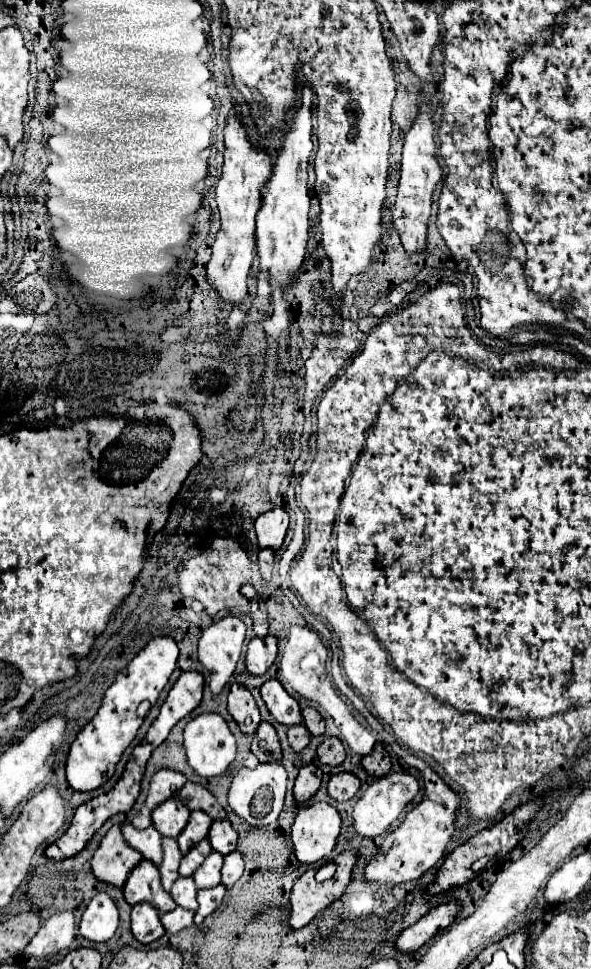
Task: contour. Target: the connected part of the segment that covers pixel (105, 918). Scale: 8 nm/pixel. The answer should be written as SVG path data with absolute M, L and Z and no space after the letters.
M100 891L88 903L82 921L80 921L80 935L90 941L108 941L120 923L120 911L116 901L106 893Z

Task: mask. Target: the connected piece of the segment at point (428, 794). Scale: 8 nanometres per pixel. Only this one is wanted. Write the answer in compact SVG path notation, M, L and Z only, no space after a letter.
M394 739L390 741L390 745L398 757L402 757L410 767L414 767L422 773L424 797L406 815L402 825L398 825L396 831L390 831L384 837L384 841L378 847L378 855L364 869L366 879L378 881L378 883L402 883L406 879L418 879L424 871L434 867L444 857L446 847L456 833L456 819L458 819L458 809L460 809L460 795L454 789L450 789L444 783L444 779L432 767L426 765L426 761L404 751Z

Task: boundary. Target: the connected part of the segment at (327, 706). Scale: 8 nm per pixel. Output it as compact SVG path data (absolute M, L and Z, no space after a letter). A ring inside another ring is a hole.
M294 625L290 627L290 635L288 635L288 643L286 643L286 649L284 649L284 655L280 659L280 673L282 677L290 683L290 687L300 693L302 697L318 703L332 719L334 723L338 725L338 729L342 731L344 735L344 741L350 745L350 749L358 755L366 755L372 751L376 739L370 731L366 731L356 719L354 715L350 713L348 705L344 703L344 699L338 695L338 691L334 689L332 685L332 679L326 671L326 659L328 659L328 651L322 643L322 639L316 635L316 631L308 629L308 627L302 627L302 625Z

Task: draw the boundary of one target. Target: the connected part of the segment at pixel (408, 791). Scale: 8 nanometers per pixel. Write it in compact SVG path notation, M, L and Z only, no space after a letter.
M388 773L380 779L376 779L356 801L354 805L354 827L362 837L378 837L384 831L388 831L396 819L400 817L400 813L416 799L416 795L420 793L420 783L414 775L410 773Z

